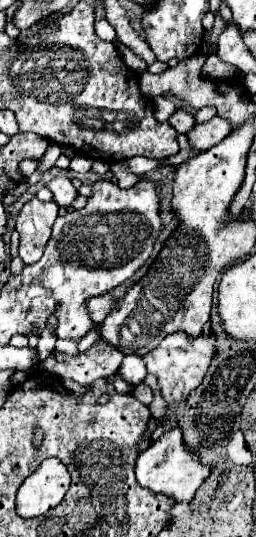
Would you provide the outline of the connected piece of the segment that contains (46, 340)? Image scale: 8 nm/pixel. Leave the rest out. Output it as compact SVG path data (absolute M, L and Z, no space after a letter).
M49 316L49 326L43 330L43 334L39 336L39 344L37 344L37 352L39 352L39 362L43 362L55 348L55 324L57 324L57 318L55 316Z

